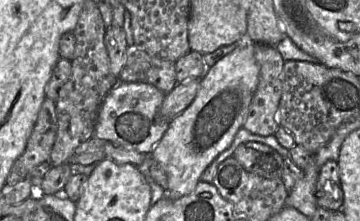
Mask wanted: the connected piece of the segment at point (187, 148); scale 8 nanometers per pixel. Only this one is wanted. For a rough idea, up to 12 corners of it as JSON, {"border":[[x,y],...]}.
{"border":[[244,36],[151,156],[190,194],[243,127],[259,81]]}

